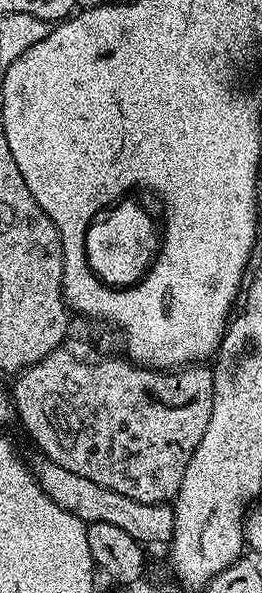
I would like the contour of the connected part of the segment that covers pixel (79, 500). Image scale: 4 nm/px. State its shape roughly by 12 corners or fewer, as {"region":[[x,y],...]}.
{"region":[[44,458],[41,489],[86,525],[108,522],[143,546],[165,546],[168,503],[135,502]]}

